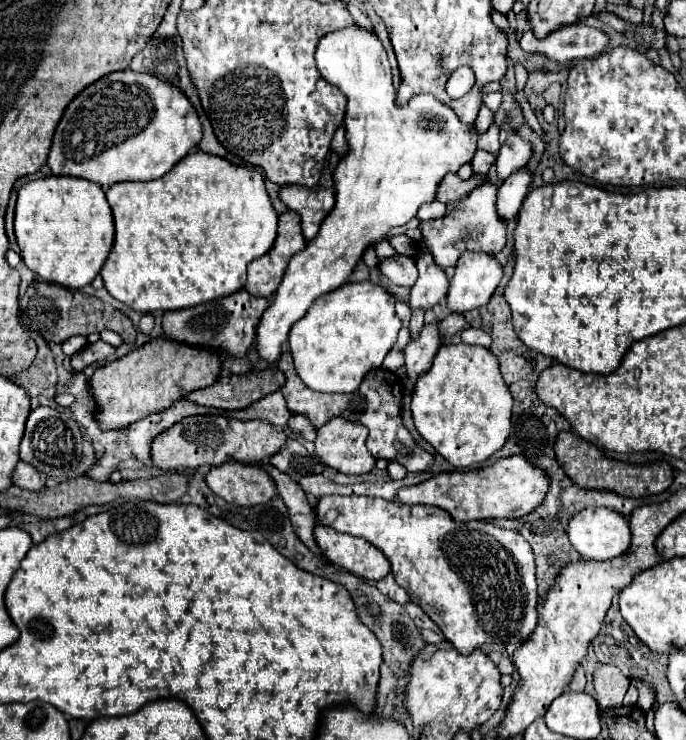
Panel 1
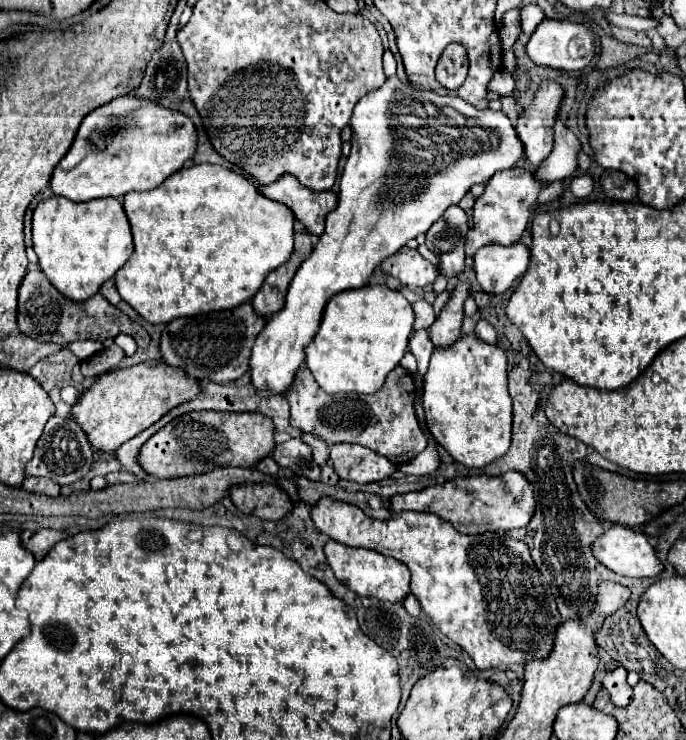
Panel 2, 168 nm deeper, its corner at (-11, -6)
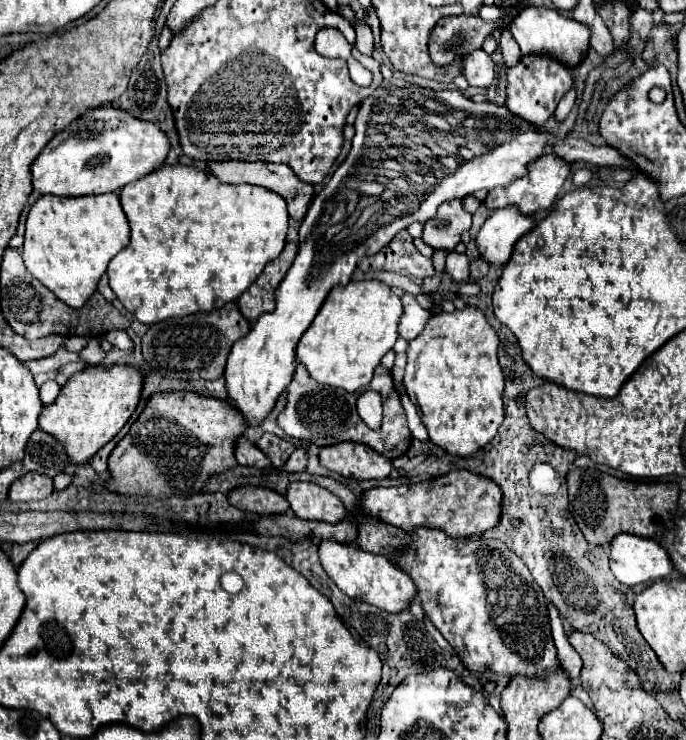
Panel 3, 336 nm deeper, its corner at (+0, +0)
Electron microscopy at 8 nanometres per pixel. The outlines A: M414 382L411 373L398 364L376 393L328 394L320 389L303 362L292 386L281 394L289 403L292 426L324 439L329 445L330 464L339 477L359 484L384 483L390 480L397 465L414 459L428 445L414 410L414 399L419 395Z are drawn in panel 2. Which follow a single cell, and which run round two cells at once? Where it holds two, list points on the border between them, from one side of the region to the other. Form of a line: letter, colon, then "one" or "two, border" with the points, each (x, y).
A: two, border (329, 446), (338, 441), (358, 443), (379, 452), (396, 466)

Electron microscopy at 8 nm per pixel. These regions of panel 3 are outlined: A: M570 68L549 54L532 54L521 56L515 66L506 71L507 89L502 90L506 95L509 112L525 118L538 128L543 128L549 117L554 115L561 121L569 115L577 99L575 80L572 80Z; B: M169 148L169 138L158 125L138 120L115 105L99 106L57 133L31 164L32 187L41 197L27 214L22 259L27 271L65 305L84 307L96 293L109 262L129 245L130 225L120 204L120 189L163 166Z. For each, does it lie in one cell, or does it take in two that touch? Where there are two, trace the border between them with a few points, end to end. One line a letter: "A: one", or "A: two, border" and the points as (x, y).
A: two, border (572, 80), (569, 88), (556, 104), (553, 111), (554, 114)
B: two, border (118, 193), (114, 191), (71, 197), (41, 196)

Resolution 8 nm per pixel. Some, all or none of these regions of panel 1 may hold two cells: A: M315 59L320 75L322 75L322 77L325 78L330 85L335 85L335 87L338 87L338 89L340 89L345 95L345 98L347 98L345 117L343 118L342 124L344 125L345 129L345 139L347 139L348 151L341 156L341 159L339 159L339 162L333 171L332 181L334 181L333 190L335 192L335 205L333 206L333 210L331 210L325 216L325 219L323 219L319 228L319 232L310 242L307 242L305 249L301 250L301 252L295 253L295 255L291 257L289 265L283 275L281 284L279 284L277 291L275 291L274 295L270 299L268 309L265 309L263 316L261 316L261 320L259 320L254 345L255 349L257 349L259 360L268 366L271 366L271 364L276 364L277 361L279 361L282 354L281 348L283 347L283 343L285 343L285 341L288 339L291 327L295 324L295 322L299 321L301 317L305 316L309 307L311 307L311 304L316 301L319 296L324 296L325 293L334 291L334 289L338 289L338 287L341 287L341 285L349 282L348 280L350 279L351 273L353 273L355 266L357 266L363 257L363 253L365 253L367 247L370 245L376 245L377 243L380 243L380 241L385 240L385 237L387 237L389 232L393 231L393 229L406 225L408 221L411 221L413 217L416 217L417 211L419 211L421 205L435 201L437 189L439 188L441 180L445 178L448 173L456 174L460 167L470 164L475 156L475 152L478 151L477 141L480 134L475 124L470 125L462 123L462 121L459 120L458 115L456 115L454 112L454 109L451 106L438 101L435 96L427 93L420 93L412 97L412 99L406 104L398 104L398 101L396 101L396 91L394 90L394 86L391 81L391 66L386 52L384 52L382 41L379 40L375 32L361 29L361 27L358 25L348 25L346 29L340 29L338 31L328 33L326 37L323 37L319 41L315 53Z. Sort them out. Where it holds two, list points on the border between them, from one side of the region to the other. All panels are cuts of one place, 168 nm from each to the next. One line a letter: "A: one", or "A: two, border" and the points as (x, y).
A: one

